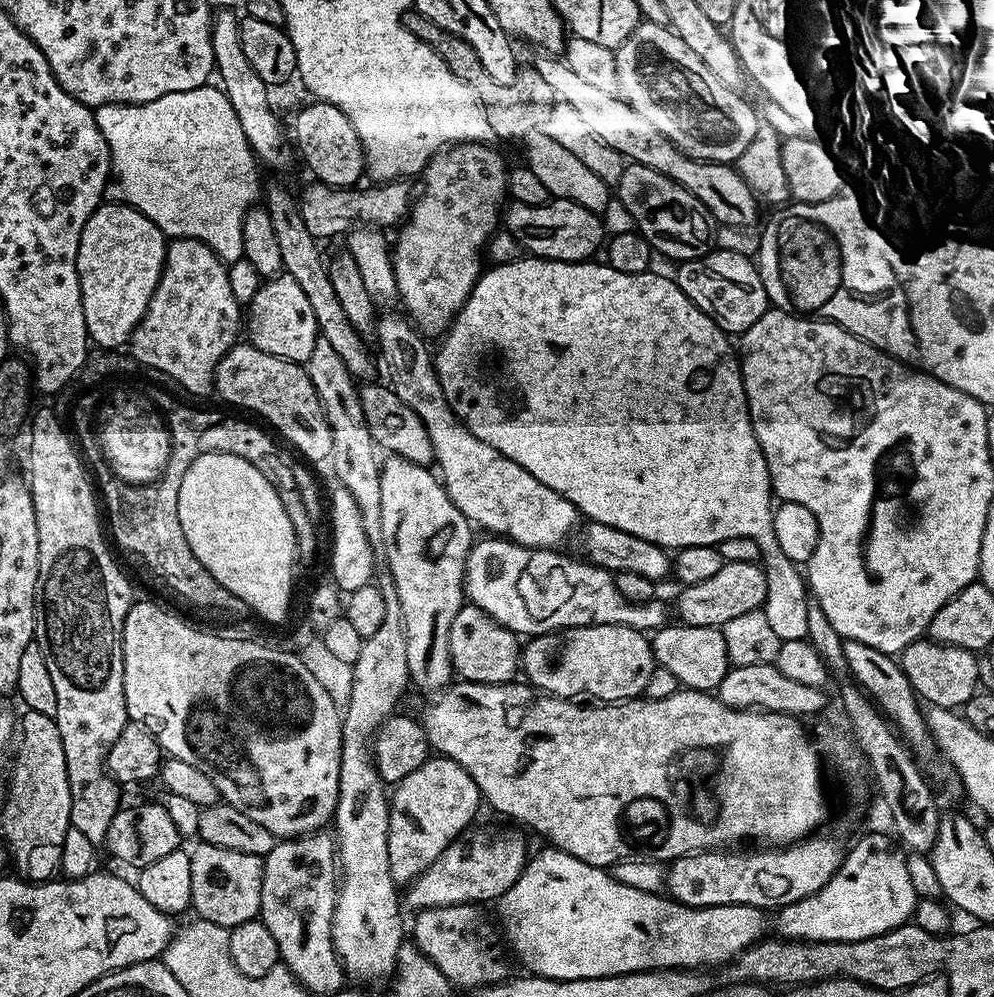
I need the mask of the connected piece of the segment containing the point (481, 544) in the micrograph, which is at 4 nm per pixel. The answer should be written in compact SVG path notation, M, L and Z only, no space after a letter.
M507 538L477 539L468 552L464 571L464 594L467 603L478 606L490 618L494 618L509 628L520 638L544 636L548 632L558 632L562 628L581 628L597 624L598 626L630 626L645 634L665 627L670 620L670 608L653 598L644 604L632 604L622 594L618 594L616 577L596 564L583 559L571 560L563 556L563 551L551 548L523 548Z

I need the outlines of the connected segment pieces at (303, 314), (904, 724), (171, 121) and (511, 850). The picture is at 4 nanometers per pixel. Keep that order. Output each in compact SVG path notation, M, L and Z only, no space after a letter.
M285 272L261 283L257 294L247 307L246 328L248 342L256 349L299 364L307 363L314 342L319 337L314 310L311 309L306 294L293 276Z
M845 640L844 653L851 679L871 697L877 709L885 717L890 718L891 723L898 729L899 735L906 741L909 749L917 757L933 754L932 734L928 729L928 723L924 721L925 709L922 707L916 691L910 686L899 663L889 653L874 650L874 646L866 646L857 640Z
M205 86L194 90L182 90L178 94L162 94L162 98L154 98L154 102L145 104L103 104L94 111L98 130L102 130L102 138L106 138L108 153L112 155L111 176L106 192L113 201L123 202L139 210L146 218L150 218L150 222L154 222L163 230L165 237L201 240L206 246L210 246L210 250L214 250L218 259L225 262L239 260L243 257L242 222L249 208L257 203L262 192L262 184L261 181L256 181L258 161L252 153L252 147L246 142L246 134L242 134L238 114L234 114L234 106L230 106L230 98L226 98L223 88Z
M474 832L455 840L450 846L446 846L446 850L442 850L442 854L438 854L438 858L434 858L432 865L419 878L407 885L407 907L409 904L412 910L423 910L447 904L480 904L485 902L484 900L496 902L499 901L502 894L506 894L506 890L510 890L510 886L514 886L514 882L518 882L524 865L530 859L527 842L516 832L496 832L493 836L488 832Z

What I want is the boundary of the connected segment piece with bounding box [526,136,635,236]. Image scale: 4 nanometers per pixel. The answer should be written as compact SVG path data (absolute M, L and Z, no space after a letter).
M544 136L542 142L544 144L529 146L526 164L538 178L538 182L542 182L542 186L546 186L546 190L553 197L573 200L594 213L599 213L600 208L605 207L604 212L602 211L602 223L609 235L628 233L635 229L635 224L626 206L623 206L618 198L611 198L612 200L608 201L609 185L605 184L602 178L598 178L598 174L594 174L590 166L574 158L574 154L570 154L570 150L565 150L560 143L554 142L554 138Z

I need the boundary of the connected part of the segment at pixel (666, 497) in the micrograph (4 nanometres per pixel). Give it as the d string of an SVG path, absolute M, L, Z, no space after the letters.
M517 258L508 263L497 263L495 266L489 267L489 272L488 269L481 271L479 278L476 280L476 285L472 287L468 300L461 304L459 311L452 317L446 335L439 341L439 343L441 342L440 353L435 353L434 356L436 376L440 379L442 394L446 398L446 402L452 408L452 412L457 419L468 429L468 432L474 434L474 438L480 438L482 442L486 442L498 449L506 458L518 462L518 466L522 466L527 472L534 474L534 478L538 478L538 482L542 482L542 486L550 486L550 490L554 490L559 496L569 500L581 517L600 522L606 526L614 526L618 530L624 530L626 534L632 534L646 542L657 544L659 548L665 550L679 550L686 546L706 546L707 544L718 546L726 538L734 538L735 536L754 538L754 542L758 542L760 547L760 560L768 579L768 597L764 599L762 610L766 614L766 622L770 622L770 630L774 630L774 634L778 634L778 638L781 641L807 640L806 606L810 599L810 589L805 577L802 575L801 569L794 562L790 562L790 558L786 558L786 554L782 554L782 546L778 546L778 538L774 538L774 522L772 521L774 493L772 491L772 483L768 478L768 468L765 466L760 444L757 443L756 435L752 429L752 420L748 417L748 402L744 398L744 381L740 379L740 366L737 357L734 355L734 352L732 356L732 348L728 345L729 337L707 314L702 310L698 310L698 306L694 306L694 302L690 302L690 298L686 298L686 294L682 294L682 290L677 286L675 279L671 275L659 276L655 270L639 272L638 274L626 274L625 272L614 270L606 262L600 262L600 264L592 263L596 262Z

